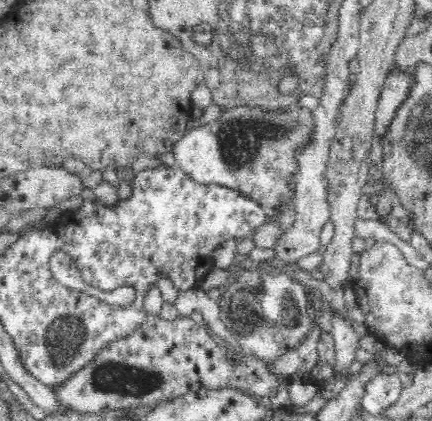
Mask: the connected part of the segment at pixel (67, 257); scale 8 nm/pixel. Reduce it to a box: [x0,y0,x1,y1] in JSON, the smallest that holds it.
[50,247,106,303]

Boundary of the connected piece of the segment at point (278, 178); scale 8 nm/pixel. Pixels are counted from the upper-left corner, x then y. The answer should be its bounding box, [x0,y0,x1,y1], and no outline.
[173,102,314,207]

